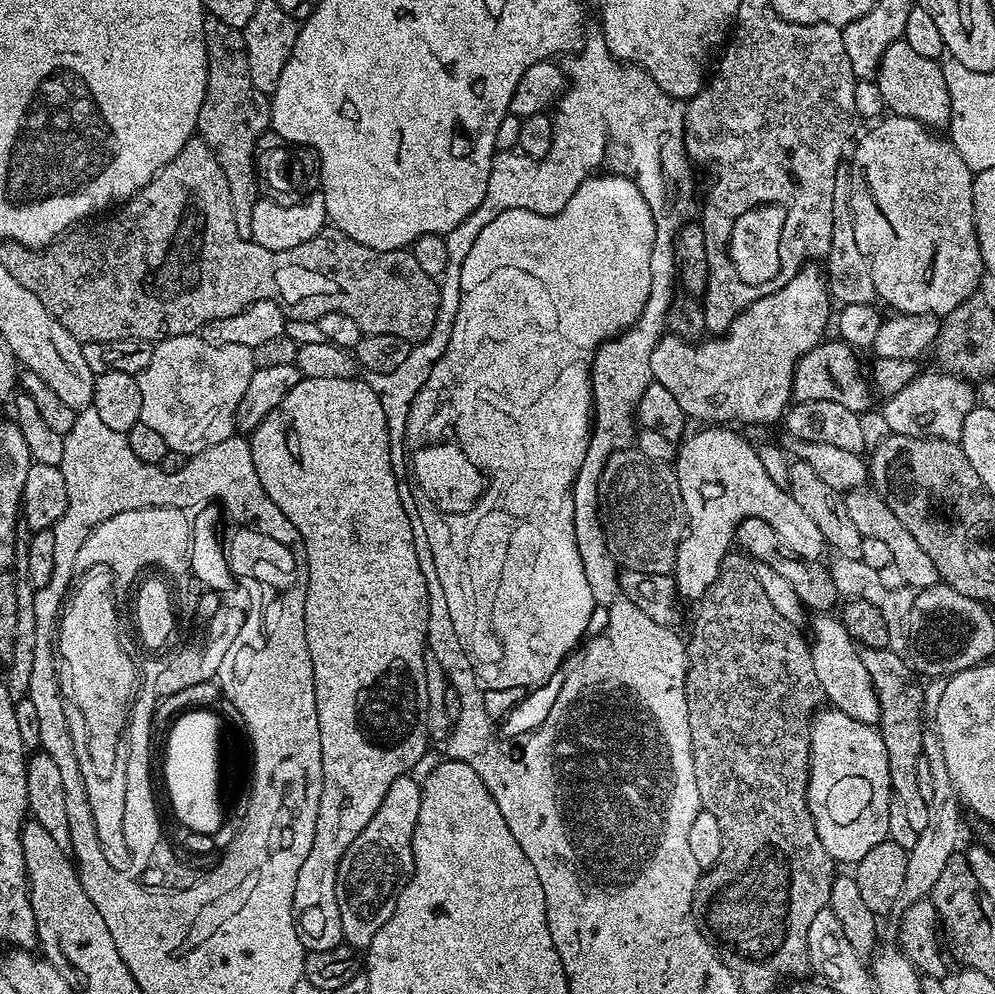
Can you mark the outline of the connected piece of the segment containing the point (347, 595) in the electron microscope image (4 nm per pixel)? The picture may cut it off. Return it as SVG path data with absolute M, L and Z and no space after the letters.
M301 378L298 386L266 414L261 424L250 433L254 470L260 479L260 485L265 494L278 506L278 510L290 520L294 530L298 530L302 545L302 560L308 563L306 575L306 606L304 607L304 625L306 626L306 646L310 650L310 662L314 666L314 694L318 710L318 734L322 742L322 798L318 802L318 822L314 826L314 846L310 846L310 854L306 854L306 862L302 862L298 870L298 882L294 882L294 906L292 916L296 920L296 933L302 946L308 952L330 950L343 941L342 918L338 914L338 894L336 893L336 871L342 854L358 838L362 830L374 818L378 806L386 798L386 790L390 790L390 782L394 778L409 775L418 758L429 751L428 724L424 721L424 703L428 700L428 668L424 665L426 656L426 641L428 639L428 587L426 578L420 569L418 554L413 544L410 527L398 514L394 488L390 486L388 464L391 455L384 452L382 438L382 402L372 389L371 383L363 384L360 378Z

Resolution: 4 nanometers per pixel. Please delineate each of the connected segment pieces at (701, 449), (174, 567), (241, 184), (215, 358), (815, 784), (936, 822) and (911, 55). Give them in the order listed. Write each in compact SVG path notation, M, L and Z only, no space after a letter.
M704 426L701 429L701 432L694 433L692 437L689 435L679 445L674 461L674 484L682 505L682 516L686 521L687 531L688 528L692 531L692 536L685 535L676 548L674 579L677 593L685 601L688 599L692 600L691 602L699 602L707 594L714 578L718 578L722 558L728 555L733 547L736 527L746 518L762 518L762 522L766 522L774 530L774 534L778 534L788 551L799 560L819 561L819 556L826 552L822 530L818 530L818 526L814 526L813 520L805 514L802 506L794 502L791 492L770 482L770 474L766 474L762 466L759 451L755 447L752 449L742 437L734 433L737 431L729 427Z
M139 508L114 514L102 522L82 542L76 559L77 573L90 570L90 566L104 564L114 577L115 583L128 584L143 568L161 568L172 576L185 575L189 571L192 525L187 511L179 508Z
M243 35L228 36L215 41L218 50L208 55L206 94L198 114L196 132L199 139L210 146L218 166L222 166L226 186L230 188L234 222L238 223L238 204L244 202L250 210L250 204L256 204L258 199L254 153L260 137L270 128L270 100L265 93L259 92L254 82L250 82Z
M199 334L172 336L169 340L159 341L153 347L150 362L138 374L142 394L140 423L150 426L150 430L166 442L170 452L197 456L210 446L218 446L218 442L226 442L226 438L234 434L238 402L242 402L242 394L246 394L246 386L250 386L250 378L256 369L252 349L241 344L214 346Z
M835 710L817 711L812 721L812 733L810 734L810 754L808 755L808 809L812 815L812 821L816 827L818 838L822 842L822 846L832 856L833 861L849 866L855 866L860 863L862 858L866 858L866 854L870 854L870 850L874 850L874 846L882 843L888 834L888 811L894 802L892 795L892 783L890 782L890 766L886 758L886 746L882 742L879 731L873 725L863 724L854 718L850 718L846 714Z
M925 731L922 738L922 758L929 764L931 777L934 778L934 800L928 806L926 827L916 833L914 846L908 849L906 882L902 882L899 899L899 903L904 906L925 899L931 893L934 882L941 877L942 870L946 870L946 862L952 856L957 855L956 843L960 840L960 808L962 809L962 802L952 784L943 753L942 738L939 737L937 731Z
M904 39L895 40L886 54L882 54L880 70L874 79L878 90L882 90L884 107L891 115L909 116L932 130L940 130L951 121L952 107L943 67L935 60L922 58Z

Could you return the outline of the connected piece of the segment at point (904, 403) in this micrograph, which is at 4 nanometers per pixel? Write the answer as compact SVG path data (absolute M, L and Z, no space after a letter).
M934 370L924 374L917 375L898 393L883 401L887 431L897 436L929 436L935 440L959 441L966 414L970 414L970 410L978 404L972 393L973 385L963 377L946 371Z

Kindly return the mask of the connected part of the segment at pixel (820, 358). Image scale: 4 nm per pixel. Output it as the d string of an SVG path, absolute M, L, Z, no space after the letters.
M837 339L838 341L830 340L809 350L796 363L792 379L792 400L796 402L805 400L838 402L854 413L864 414L872 396L874 397L873 389L866 379L865 369L864 372L860 369L860 360L855 356L857 353L847 343L841 342L839 339Z

